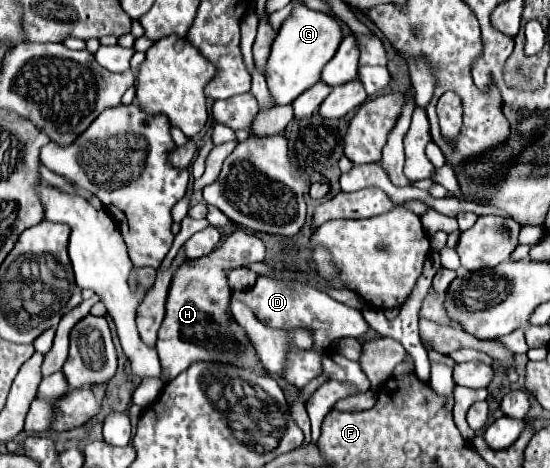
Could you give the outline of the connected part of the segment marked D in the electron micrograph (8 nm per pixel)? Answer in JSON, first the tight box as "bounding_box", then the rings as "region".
{"bounding_box":[234,277,370,347],"region":[[[258,277],[256,285],[248,291],[236,291],[234,293],[240,301],[244,301],[262,323],[268,323],[270,327],[308,327],[316,335],[316,343],[320,347],[330,347],[336,339],[354,337],[362,339],[368,335],[370,327],[362,313],[358,309],[346,307],[326,293],[320,293],[308,285],[292,283],[292,281],[280,281],[270,277]]]}

